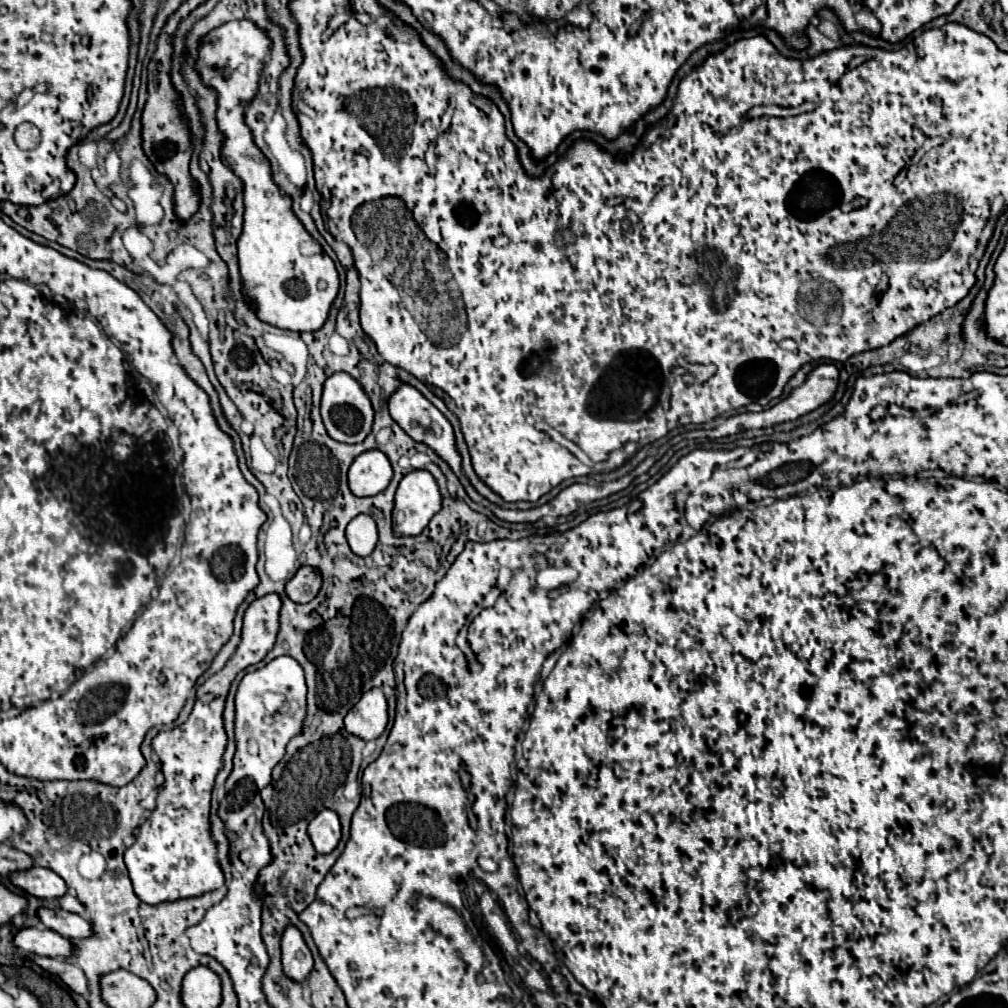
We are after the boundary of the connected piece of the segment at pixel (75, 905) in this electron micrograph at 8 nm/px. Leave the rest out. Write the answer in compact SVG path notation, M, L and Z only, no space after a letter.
M70 893L58 897L58 903L60 903L60 907L66 909L66 911L72 911L72 913L78 913L78 915L84 913L84 905L82 905L76 897L72 897Z

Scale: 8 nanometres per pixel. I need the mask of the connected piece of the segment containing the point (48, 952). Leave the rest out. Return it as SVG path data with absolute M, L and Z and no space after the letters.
M26 927L20 929L14 935L14 945L22 949L24 953L36 953L36 955L46 955L46 957L72 957L74 945L72 941L60 937L56 931L50 929L36 929L36 927Z

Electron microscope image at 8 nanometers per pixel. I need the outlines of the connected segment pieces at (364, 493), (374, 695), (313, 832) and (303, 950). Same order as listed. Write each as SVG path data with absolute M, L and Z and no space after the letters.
M366 451L354 459L348 471L348 487L356 497L372 497L388 487L392 465L382 451Z
M370 689L368 693L364 693L362 699L344 717L346 731L354 733L362 741L372 741L380 737L386 729L386 723L388 723L388 713L382 689Z
M320 811L308 825L308 835L318 853L332 853L340 841L340 819L334 811Z
M286 927L282 935L282 967L284 975L300 983L310 975L312 953L296 927Z

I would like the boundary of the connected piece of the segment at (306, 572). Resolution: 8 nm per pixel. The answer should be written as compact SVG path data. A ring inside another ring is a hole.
M300 567L296 575L286 583L286 595L294 603L310 603L322 585L322 577L314 567Z

